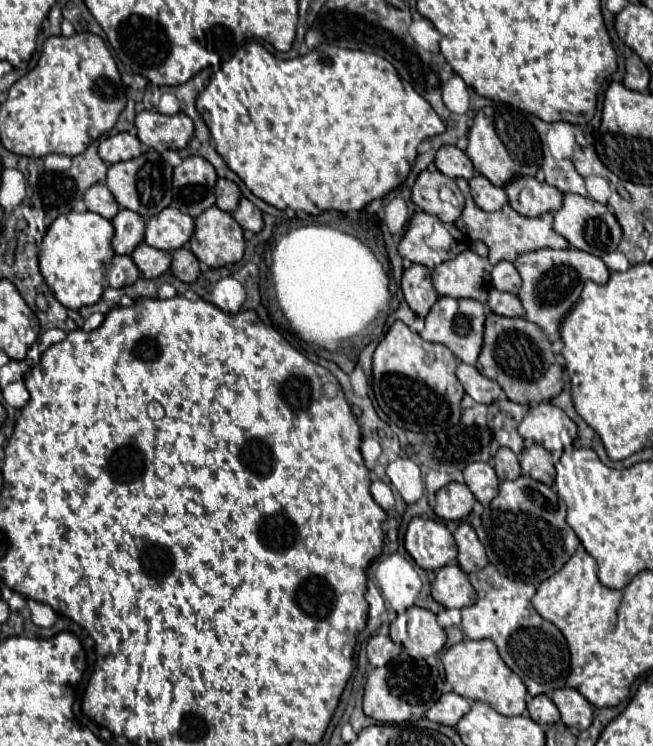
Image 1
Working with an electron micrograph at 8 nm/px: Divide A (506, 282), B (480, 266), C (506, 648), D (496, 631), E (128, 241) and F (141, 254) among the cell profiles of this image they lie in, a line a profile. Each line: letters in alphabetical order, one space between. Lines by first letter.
A
B
C D
E
F

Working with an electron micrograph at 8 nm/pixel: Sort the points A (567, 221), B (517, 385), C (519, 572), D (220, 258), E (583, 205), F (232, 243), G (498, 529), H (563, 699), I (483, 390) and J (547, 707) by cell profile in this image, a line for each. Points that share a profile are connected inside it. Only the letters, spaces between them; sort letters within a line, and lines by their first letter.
A E
B
C G
D F
H
I
J

